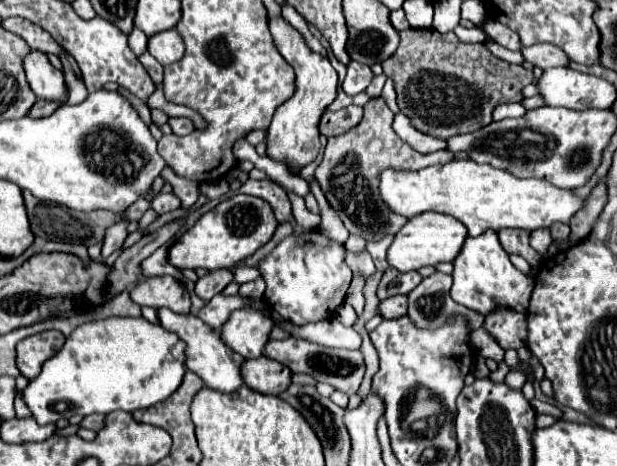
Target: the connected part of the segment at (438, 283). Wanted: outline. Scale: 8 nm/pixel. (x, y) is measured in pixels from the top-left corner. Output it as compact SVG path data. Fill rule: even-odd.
M435 272L429 278L423 278L423 282L411 290L409 294L409 316L419 328L437 328L443 326L443 322L451 314L463 314L471 326L471 330L477 330L483 326L483 314L475 314L467 310L465 306L459 306L451 296L451 278L449 274Z

